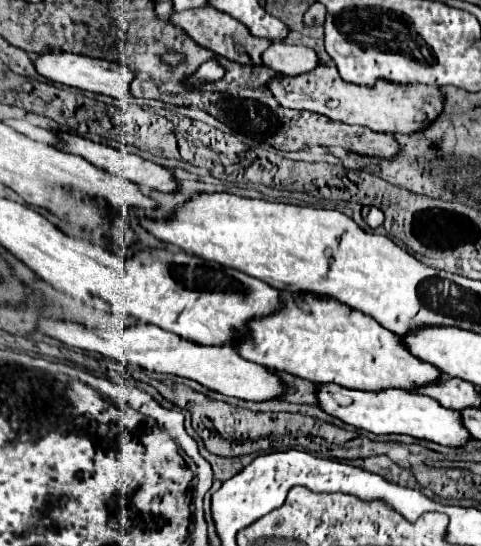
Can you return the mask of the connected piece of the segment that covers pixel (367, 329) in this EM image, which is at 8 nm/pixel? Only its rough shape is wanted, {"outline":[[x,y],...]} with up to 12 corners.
{"outline":[[279,291],[247,361],[313,383],[413,391],[441,377],[331,297]]}

